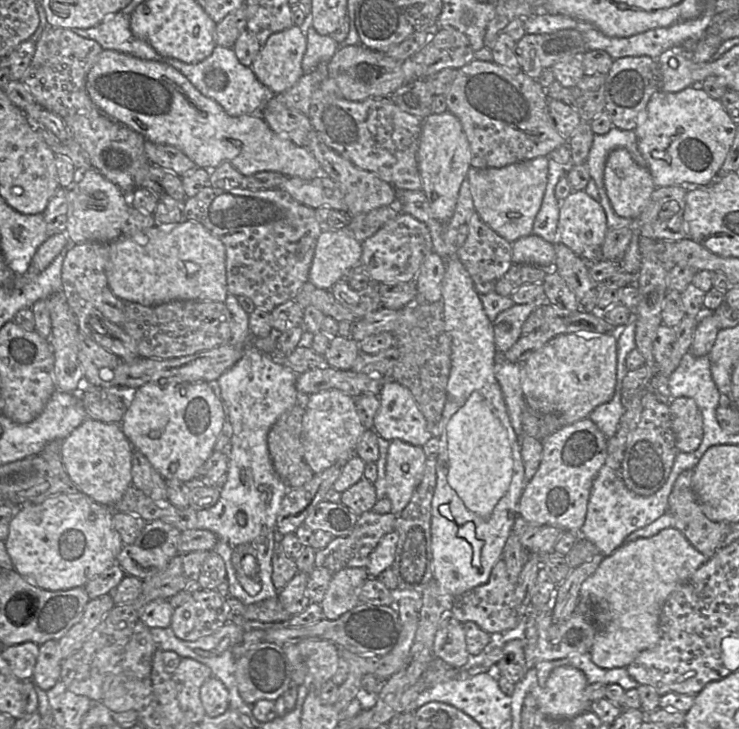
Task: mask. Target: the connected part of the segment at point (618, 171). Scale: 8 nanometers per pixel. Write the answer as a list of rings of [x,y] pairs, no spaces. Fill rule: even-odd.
[[[616,148],[609,153],[604,183],[615,213],[635,220],[656,188],[648,168],[639,166],[625,148]]]

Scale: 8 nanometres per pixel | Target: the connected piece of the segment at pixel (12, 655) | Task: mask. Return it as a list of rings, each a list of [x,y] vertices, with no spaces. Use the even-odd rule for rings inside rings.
[[[33,642],[3,647],[1,656],[7,661],[12,673],[21,682],[33,681],[39,647]]]

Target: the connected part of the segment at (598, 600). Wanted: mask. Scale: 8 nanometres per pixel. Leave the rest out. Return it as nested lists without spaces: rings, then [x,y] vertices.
[[[676,528],[661,530],[651,537],[623,543],[604,557],[595,572],[581,585],[580,600],[590,606],[596,633],[590,649],[592,662],[600,668],[626,668],[644,650],[653,648],[660,639],[660,615],[666,600],[707,562],[708,558],[695,549]]]

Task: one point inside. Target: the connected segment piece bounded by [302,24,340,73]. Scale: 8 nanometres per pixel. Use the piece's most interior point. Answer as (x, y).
(320, 48)

